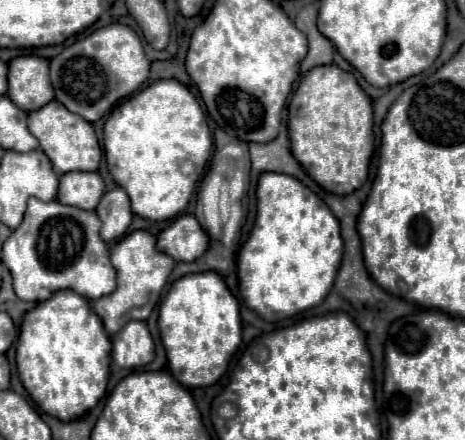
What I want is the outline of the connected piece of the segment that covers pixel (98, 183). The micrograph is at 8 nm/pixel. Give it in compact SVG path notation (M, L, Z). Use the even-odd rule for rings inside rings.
M66 173L60 177L58 201L78 209L94 211L104 193L104 181L98 173Z

